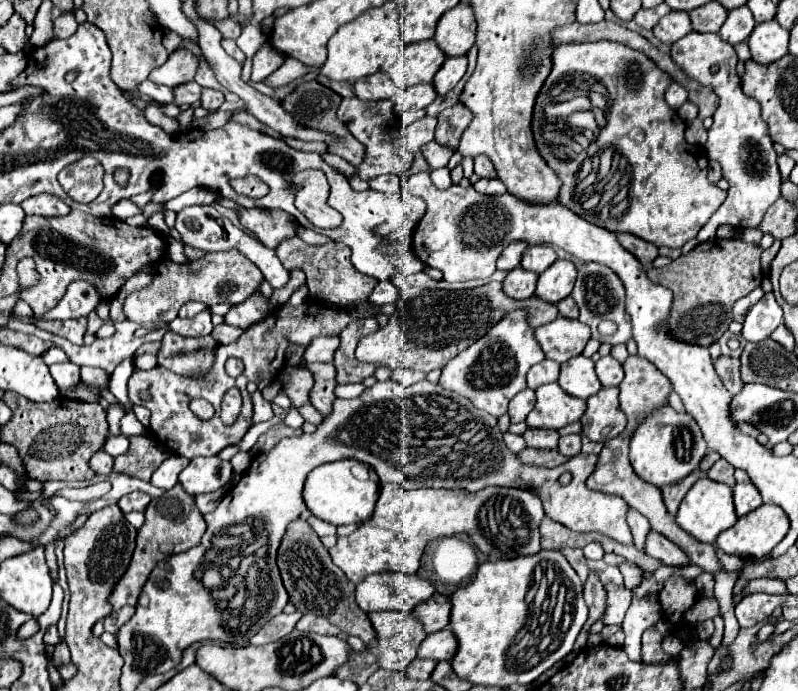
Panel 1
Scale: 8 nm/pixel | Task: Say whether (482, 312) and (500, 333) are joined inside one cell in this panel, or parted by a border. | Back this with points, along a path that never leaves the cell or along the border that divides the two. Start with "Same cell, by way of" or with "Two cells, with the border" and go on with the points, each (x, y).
Two cells, with the border (442, 369), (459, 352), (466, 350), (479, 338), (485, 336), (495, 324), (498, 324), (511, 312), (517, 310), (525, 311), (529, 326), (534, 329)

